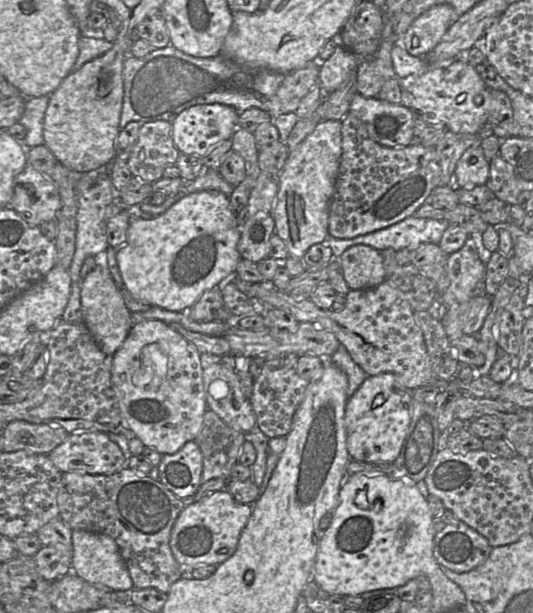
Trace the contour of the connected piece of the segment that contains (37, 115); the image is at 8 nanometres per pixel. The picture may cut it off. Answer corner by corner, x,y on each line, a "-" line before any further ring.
47,95
26,100
24,113
18,123
22,124
27,131
24,143
30,148
44,143
44,116
49,100
50,97

